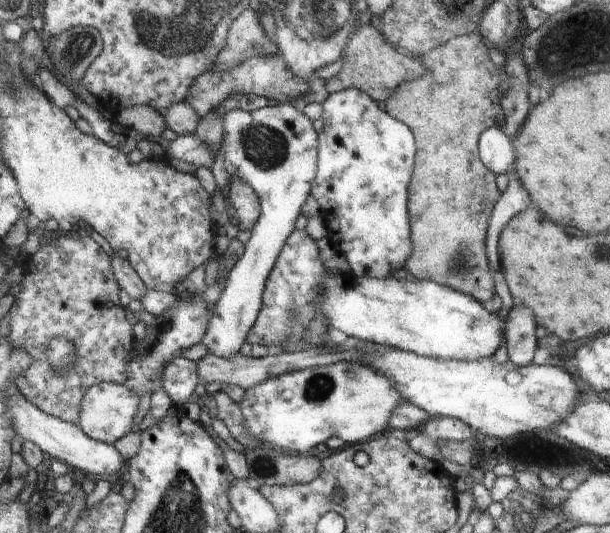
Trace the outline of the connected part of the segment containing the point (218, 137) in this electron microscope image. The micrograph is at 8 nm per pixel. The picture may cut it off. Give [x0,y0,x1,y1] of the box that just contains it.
[194,96,240,151]

